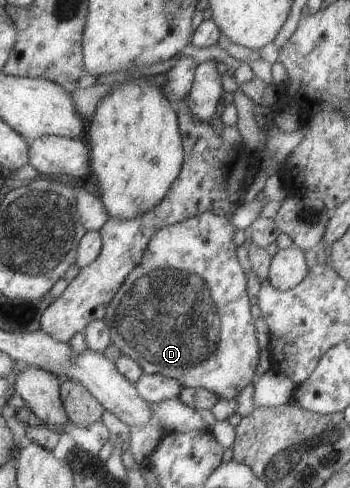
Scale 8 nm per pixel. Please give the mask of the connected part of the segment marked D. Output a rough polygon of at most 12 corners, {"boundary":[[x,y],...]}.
{"boundary":[[229,218],[160,228],[111,342],[220,400],[260,350]]}

